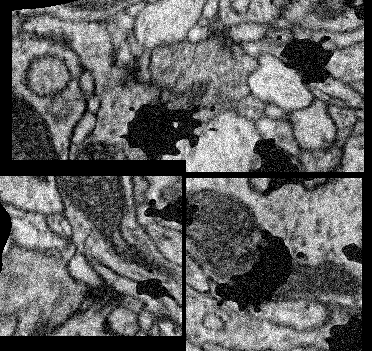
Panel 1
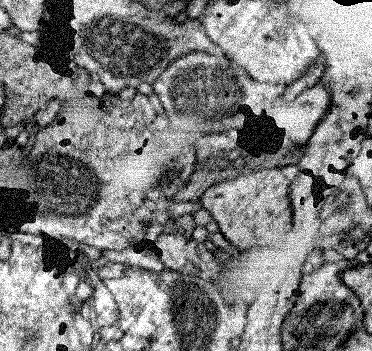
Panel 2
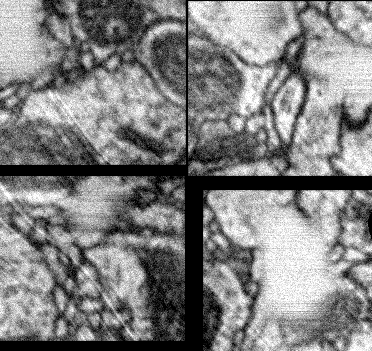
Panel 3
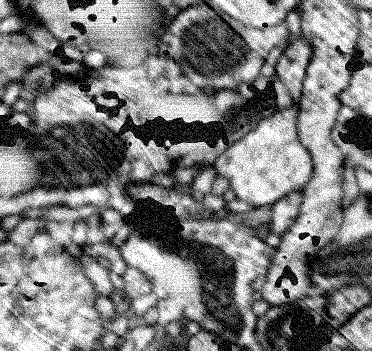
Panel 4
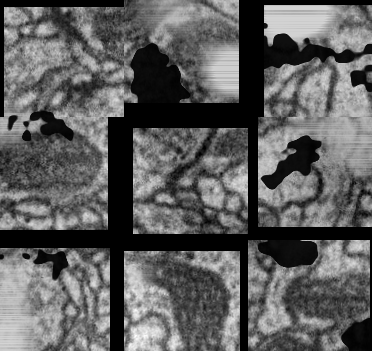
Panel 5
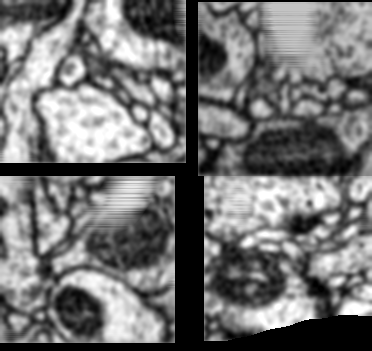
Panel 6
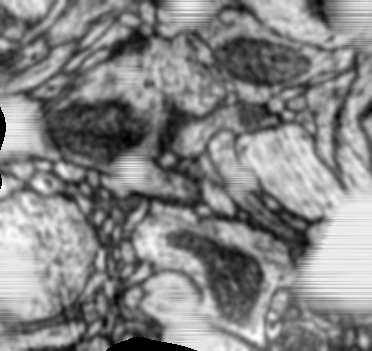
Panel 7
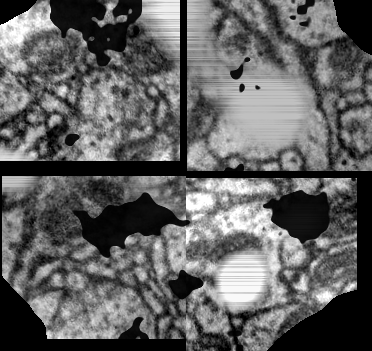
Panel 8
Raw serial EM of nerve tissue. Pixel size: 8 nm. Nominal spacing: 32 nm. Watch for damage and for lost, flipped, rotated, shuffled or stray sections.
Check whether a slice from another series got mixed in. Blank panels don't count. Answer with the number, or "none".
1

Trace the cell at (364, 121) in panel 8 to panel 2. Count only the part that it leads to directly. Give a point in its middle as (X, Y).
(367, 282)

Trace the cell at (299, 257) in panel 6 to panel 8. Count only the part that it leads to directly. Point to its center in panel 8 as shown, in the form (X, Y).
(50, 102)

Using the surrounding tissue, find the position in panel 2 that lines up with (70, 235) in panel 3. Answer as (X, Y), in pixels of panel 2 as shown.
(88, 266)

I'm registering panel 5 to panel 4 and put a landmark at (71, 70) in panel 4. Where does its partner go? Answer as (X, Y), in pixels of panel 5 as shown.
(85, 81)

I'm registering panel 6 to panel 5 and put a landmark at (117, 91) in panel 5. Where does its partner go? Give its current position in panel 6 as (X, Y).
(265, 222)

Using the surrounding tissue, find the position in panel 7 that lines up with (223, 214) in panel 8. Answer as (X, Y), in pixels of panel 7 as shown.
(234, 228)

